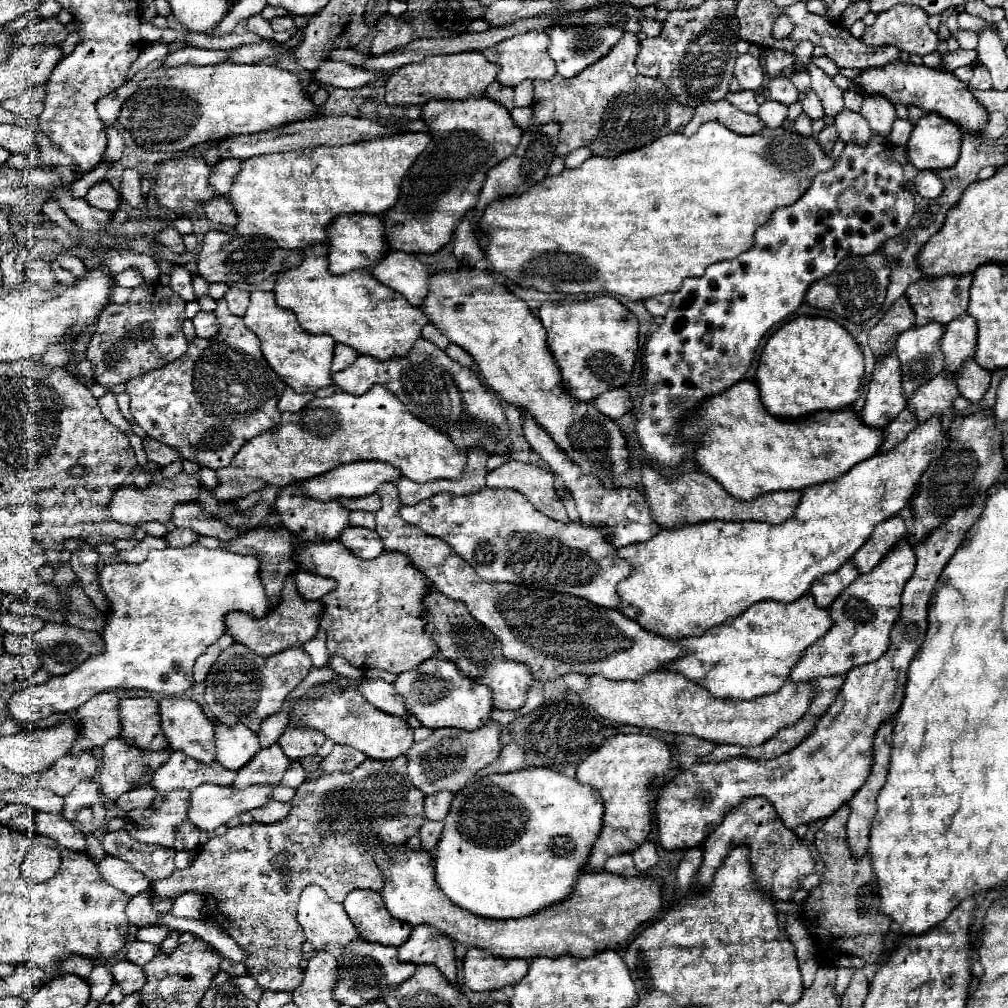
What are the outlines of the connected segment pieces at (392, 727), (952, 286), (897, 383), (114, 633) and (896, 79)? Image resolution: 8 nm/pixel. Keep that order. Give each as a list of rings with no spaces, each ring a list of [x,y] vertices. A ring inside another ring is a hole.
[[[358,690],[328,692],[318,700],[304,696],[294,704],[290,724],[306,724],[314,730],[324,732],[326,738],[334,740],[336,744],[352,746],[374,760],[392,760],[400,754],[406,754],[414,742],[414,730],[408,726],[408,722],[374,708]]]
[[[972,274],[920,278],[918,282],[910,284],[906,296],[916,314],[916,326],[930,322],[948,324],[956,316],[964,314],[968,310],[970,284]]]
[[[888,354],[874,366],[868,398],[862,410],[862,420],[872,428],[886,428],[894,416],[906,408],[906,396],[902,392],[902,372],[898,356]]]
[[[198,542],[184,548],[152,550],[140,564],[106,564],[100,568],[98,576],[102,592],[112,604],[112,612],[106,616],[106,626],[102,630],[106,650],[100,656],[88,658],[66,676],[52,676],[46,684],[29,685],[26,690],[16,692],[8,700],[12,718],[20,722],[40,722],[50,714],[76,710],[98,692],[114,692],[118,688],[148,690],[164,696],[182,694],[194,684],[192,668],[196,658],[226,632],[226,616],[230,612],[244,612],[252,618],[262,618],[270,612],[270,602],[258,576],[256,556],[208,550]]]
[[[890,62],[882,68],[862,70],[862,74],[850,82],[848,90],[866,96],[884,96],[894,106],[918,106],[926,112],[936,112],[942,118],[948,118],[950,122],[958,124],[962,132],[968,134],[980,134],[988,124],[988,112],[986,108],[982,108],[982,104],[978,104],[978,100],[974,100],[970,88],[964,82],[960,82],[952,72],[940,68],[928,68],[910,62]]]

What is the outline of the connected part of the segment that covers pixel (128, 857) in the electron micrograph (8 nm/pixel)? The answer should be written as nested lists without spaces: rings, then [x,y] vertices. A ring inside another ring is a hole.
[[[126,830],[106,832],[104,852],[108,856],[126,860],[136,872],[142,872],[150,882],[162,880],[176,870],[174,866],[174,848],[162,848],[154,844],[138,844],[130,838]]]

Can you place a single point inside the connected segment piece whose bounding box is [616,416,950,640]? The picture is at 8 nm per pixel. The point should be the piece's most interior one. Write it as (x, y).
(684, 580)

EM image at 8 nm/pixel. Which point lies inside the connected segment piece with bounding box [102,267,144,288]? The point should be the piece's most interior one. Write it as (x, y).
(129, 278)

